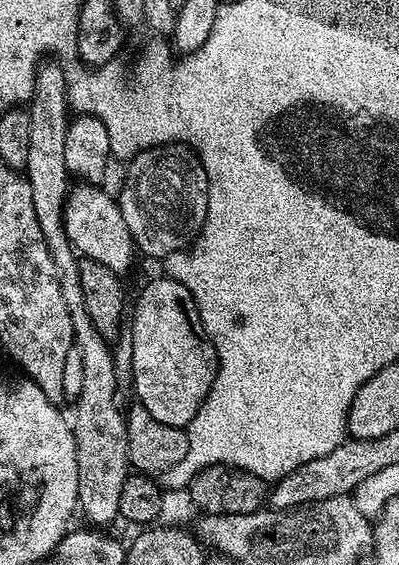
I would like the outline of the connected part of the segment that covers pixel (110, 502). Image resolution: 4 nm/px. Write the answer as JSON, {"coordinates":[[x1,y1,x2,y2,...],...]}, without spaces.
{"coordinates":[[48,61,36,71,36,91,27,107,30,116,30,156,26,158,24,170,30,184,30,196,34,200,34,216,38,216,38,224,52,253,56,274,60,277,62,298,70,312,72,336,82,354,82,388,74,398,76,415,70,418,78,460,78,510,92,521,89,523,93,527,104,528,107,522,117,521,122,484,130,473,128,419,122,406,120,410,121,391,112,359,114,350,101,338,98,328,94,328,94,320,90,320,90,312,86,312,80,283,81,259,72,249,72,241,68,239,64,227,64,207,70,189,70,175,66,168,66,132,70,121,68,79,65,67,56,63,59,61]]}

